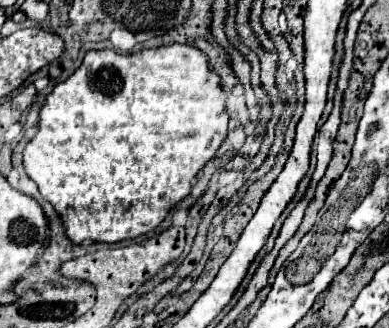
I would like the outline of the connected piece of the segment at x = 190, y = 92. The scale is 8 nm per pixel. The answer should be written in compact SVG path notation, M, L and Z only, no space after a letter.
M166 45L158 49L144 49L138 53L116 53L112 49L102 49L102 51L88 51L80 69L74 71L64 83L56 85L54 91L46 97L46 105L40 111L40 121L38 121L38 133L34 139L26 145L24 149L24 169L32 181L36 181L40 195L54 205L58 211L60 219L64 221L66 235L74 243L84 243L84 241L96 241L96 243L118 243L124 239L132 239L138 235L144 235L148 231L154 231L174 209L182 199L190 195L192 181L196 179L198 171L216 157L216 151L224 143L228 135L228 113L226 113L226 91L222 89L222 79L220 75L210 67L206 53L196 49L194 45Z

